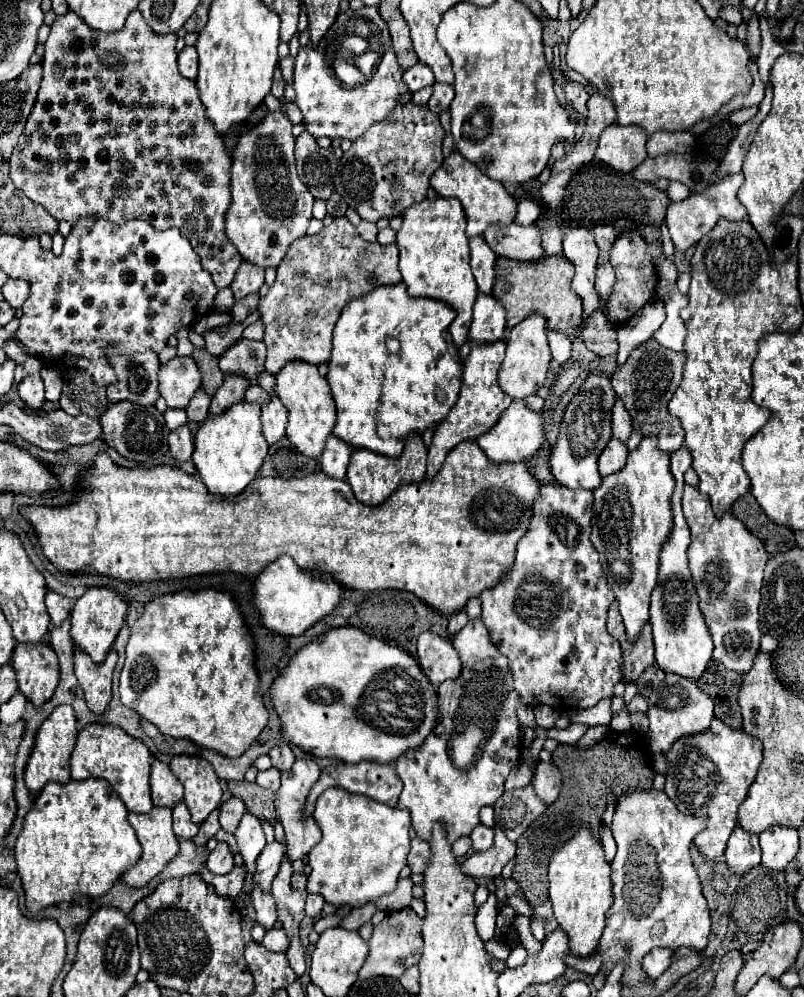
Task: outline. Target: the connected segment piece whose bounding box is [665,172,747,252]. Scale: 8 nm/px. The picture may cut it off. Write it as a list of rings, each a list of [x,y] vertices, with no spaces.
[[[729,174],[725,178],[721,178],[717,184],[711,184],[705,192],[701,194],[691,194],[687,200],[675,204],[671,202],[667,208],[667,216],[665,216],[665,224],[669,230],[669,236],[673,240],[675,252],[685,252],[687,248],[695,246],[701,236],[705,236],[709,230],[713,230],[717,226],[717,222],[721,218],[725,220],[745,220],[747,218],[747,210],[743,208],[743,204],[739,204],[737,200],[737,190],[743,184],[743,174]]]

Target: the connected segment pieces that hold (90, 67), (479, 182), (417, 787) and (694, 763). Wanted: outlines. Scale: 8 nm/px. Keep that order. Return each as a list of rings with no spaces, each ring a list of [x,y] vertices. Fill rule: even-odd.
[[[137,10],[131,12],[131,16],[127,18],[127,24],[119,32],[111,32],[111,34],[101,34],[101,32],[87,28],[87,24],[75,12],[57,16],[55,22],[51,24],[51,32],[45,42],[45,56],[41,62],[43,64],[43,82],[41,82],[41,88],[37,94],[37,102],[33,106],[33,112],[25,124],[25,130],[19,136],[19,142],[9,158],[9,176],[15,184],[15,188],[19,188],[27,198],[31,198],[33,202],[47,208],[47,212],[53,218],[67,220],[69,224],[75,224],[75,220],[79,220],[79,216],[83,216],[83,214],[91,214],[91,216],[107,216],[107,220],[115,220],[115,222],[141,218],[141,220],[147,220],[157,230],[179,228],[183,232],[183,236],[187,236],[187,240],[191,242],[195,254],[201,258],[203,268],[211,272],[215,286],[227,288],[233,282],[239,264],[243,262],[237,248],[225,236],[225,212],[231,204],[231,192],[229,192],[231,158],[227,154],[223,140],[219,140],[219,136],[215,136],[215,130],[211,128],[211,124],[207,124],[207,120],[203,116],[203,104],[199,100],[199,90],[195,88],[195,82],[183,78],[177,70],[175,42],[177,42],[175,34],[155,36],[155,32],[151,32],[151,28],[147,28],[147,22],[143,20],[143,16]]]
[[[453,152],[449,158],[445,158],[441,168],[431,176],[429,184],[439,196],[457,198],[463,204],[463,210],[467,214],[467,236],[469,238],[483,236],[483,232],[493,224],[507,226],[515,218],[517,202],[505,192],[503,184],[485,176],[473,162],[463,158],[459,152]]]
[[[481,618],[469,620],[467,626],[451,638],[463,662],[463,672],[459,680],[447,680],[437,686],[439,696],[439,720],[425,742],[399,756],[397,772],[403,780],[403,790],[399,796],[399,808],[411,812],[411,824],[419,838],[431,840],[433,822],[443,822],[449,842],[459,836],[469,836],[479,824],[479,810],[485,804],[495,804],[503,794],[503,784],[509,772],[519,764],[521,754],[521,730],[515,710],[521,706],[515,696],[511,672],[507,668],[507,658],[487,640],[487,630]],[[465,724],[477,724],[483,730],[485,742],[481,746],[481,756],[469,770],[459,770],[449,758],[449,740],[465,728]]]
[[[715,718],[703,736],[687,736],[687,740],[675,742],[665,756],[669,760],[665,794],[675,802],[679,812],[707,818],[707,828],[695,836],[693,844],[699,848],[705,860],[719,858],[725,852],[733,828],[737,826],[737,808],[747,798],[749,786],[753,784],[761,766],[761,742],[747,736],[743,730],[727,728]]]

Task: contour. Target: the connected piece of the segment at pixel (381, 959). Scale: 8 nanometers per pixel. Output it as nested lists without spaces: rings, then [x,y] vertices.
[[[411,908],[389,912],[383,918],[383,922],[373,928],[373,936],[369,940],[369,956],[361,968],[361,980],[373,978],[373,976],[399,978],[409,966],[419,964],[421,952],[423,952],[421,918]]]

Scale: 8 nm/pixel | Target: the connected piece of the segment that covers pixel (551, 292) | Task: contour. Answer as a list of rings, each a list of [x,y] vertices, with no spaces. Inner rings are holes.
[[[547,256],[539,264],[523,264],[511,258],[497,258],[495,272],[497,282],[493,288],[493,296],[505,306],[507,330],[517,326],[533,312],[537,312],[549,322],[549,330],[563,332],[571,340],[577,338],[577,330],[581,328],[583,320],[583,306],[579,296],[571,288],[573,264],[565,256]]]

